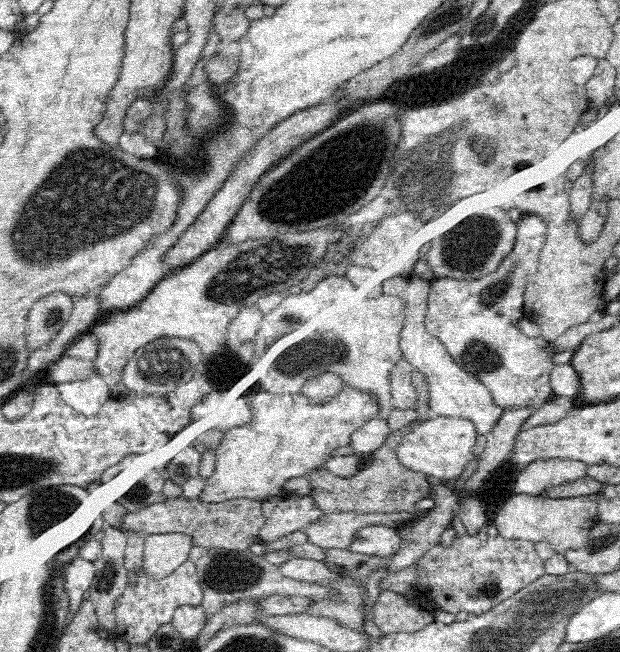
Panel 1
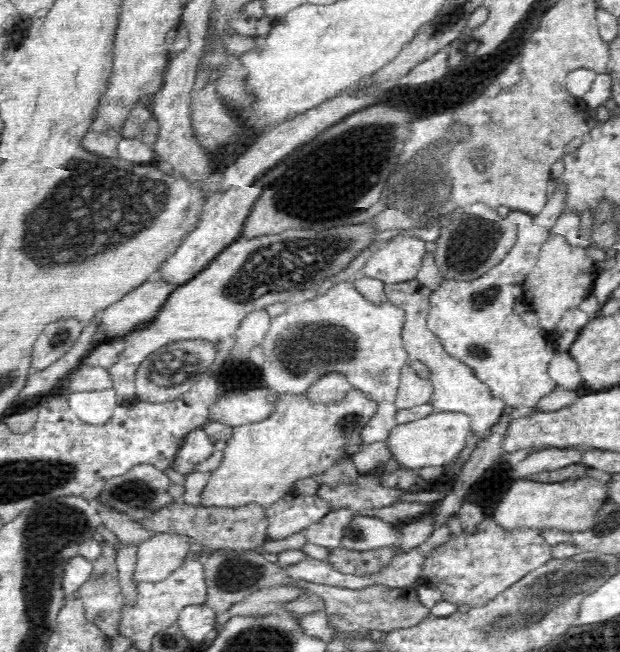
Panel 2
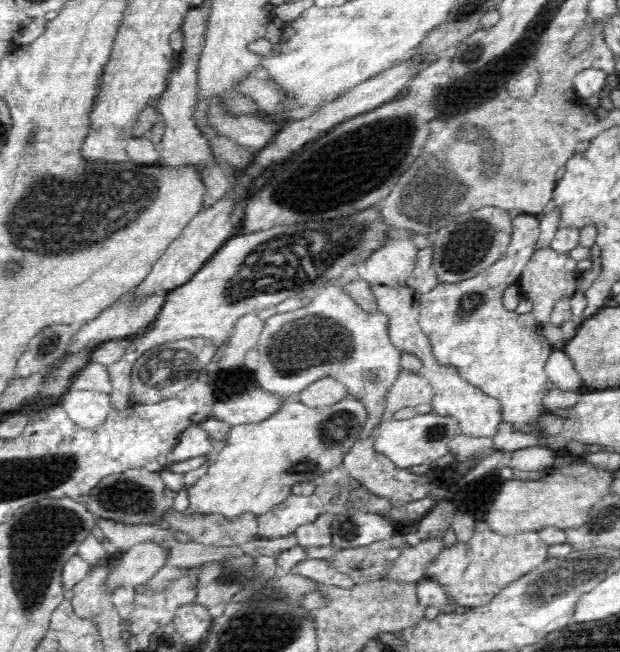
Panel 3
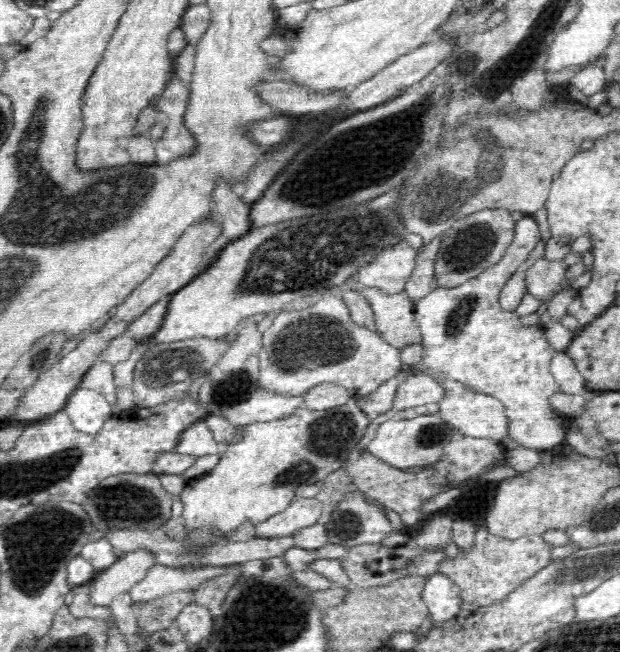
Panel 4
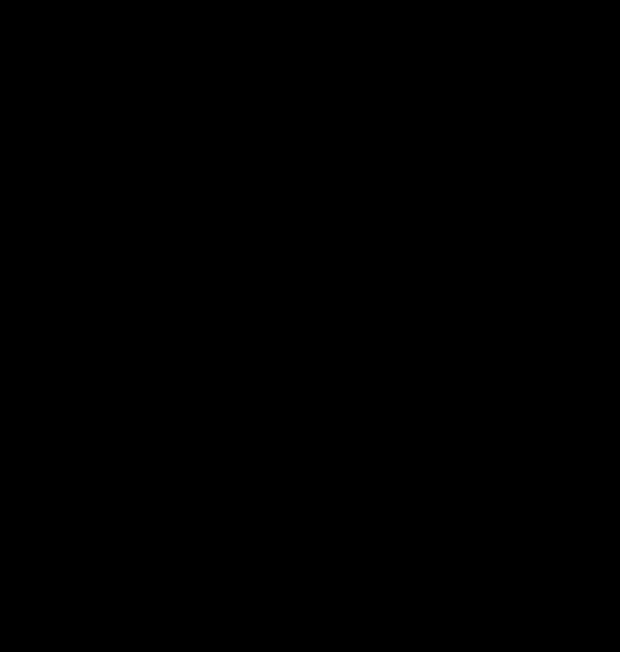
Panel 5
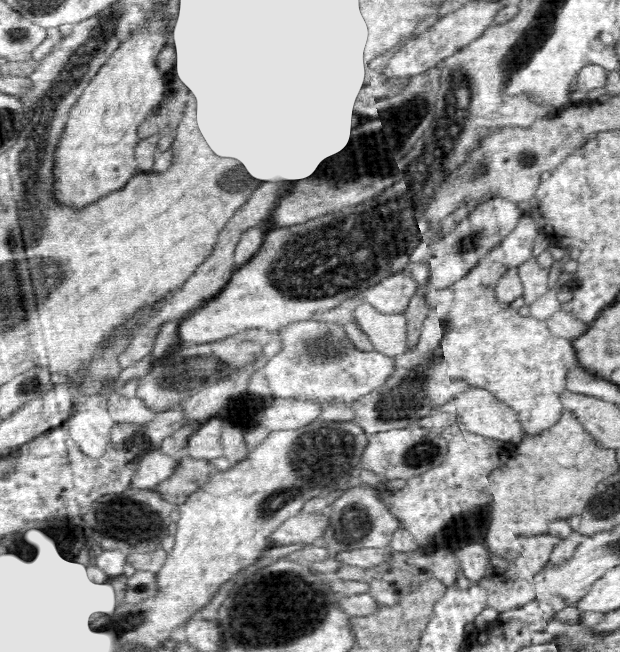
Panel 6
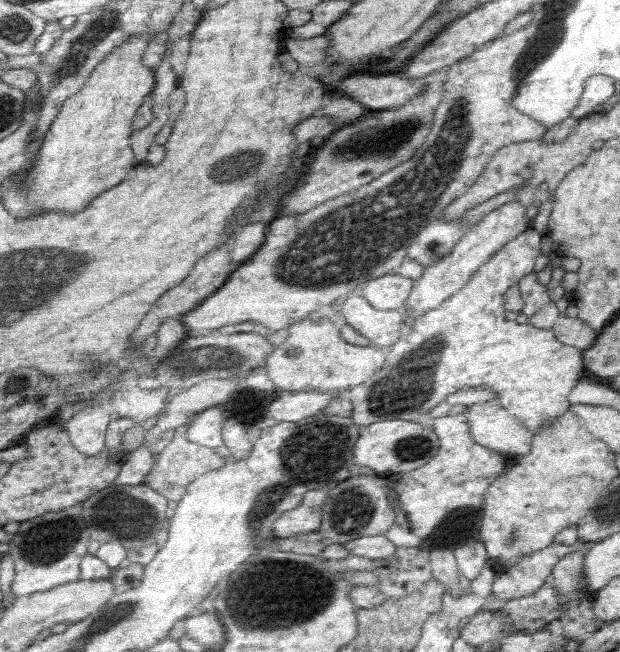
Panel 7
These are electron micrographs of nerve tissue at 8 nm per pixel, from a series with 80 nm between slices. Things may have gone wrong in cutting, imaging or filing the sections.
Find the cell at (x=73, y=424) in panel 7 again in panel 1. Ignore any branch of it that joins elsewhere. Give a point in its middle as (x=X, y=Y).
(x=86, y=398)

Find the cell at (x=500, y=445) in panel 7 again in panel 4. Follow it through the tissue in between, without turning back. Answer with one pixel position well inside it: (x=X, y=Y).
(x=476, y=415)

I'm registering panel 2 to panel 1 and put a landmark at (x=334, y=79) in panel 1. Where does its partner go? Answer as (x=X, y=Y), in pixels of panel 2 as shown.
(x=327, y=89)

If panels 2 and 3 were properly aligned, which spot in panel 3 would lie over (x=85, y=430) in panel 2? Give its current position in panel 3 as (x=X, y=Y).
(x=78, y=429)

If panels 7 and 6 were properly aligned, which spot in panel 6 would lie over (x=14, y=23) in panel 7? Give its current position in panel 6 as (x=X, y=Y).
(x=17, y=32)

